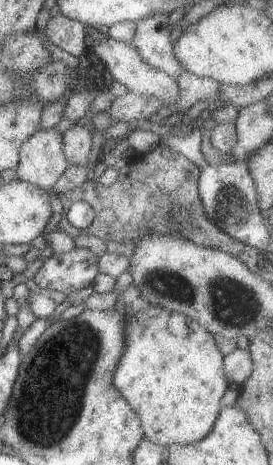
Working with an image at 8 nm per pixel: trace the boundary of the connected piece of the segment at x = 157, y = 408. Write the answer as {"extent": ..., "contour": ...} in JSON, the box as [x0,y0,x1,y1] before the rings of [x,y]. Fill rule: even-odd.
{"extent":[113,302,229,444],"contour":[[[145,302],[145,310],[131,310],[129,305],[123,310],[124,349],[117,361],[113,374],[113,386],[119,388],[133,412],[139,414],[141,430],[145,438],[155,444],[189,444],[203,438],[211,430],[217,410],[222,405],[219,398],[229,386],[222,369],[222,354],[214,341],[214,335],[191,317],[171,312],[157,305]]]}

